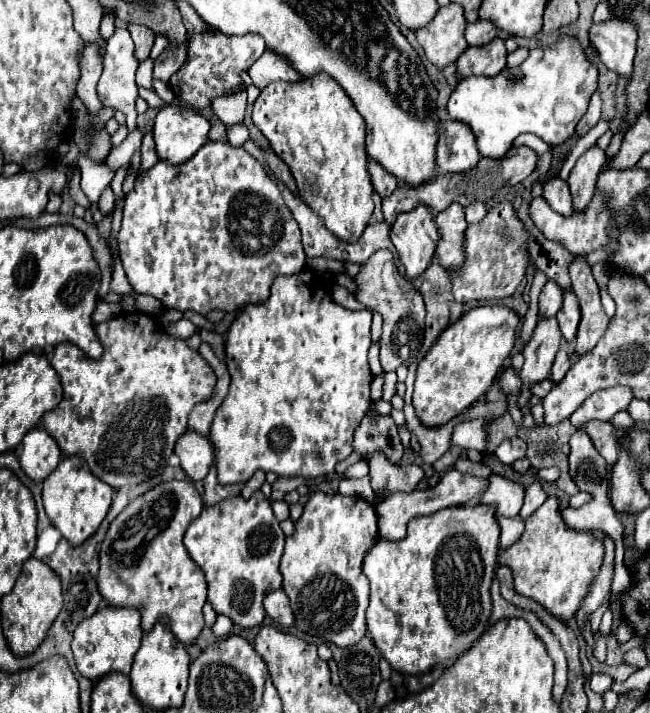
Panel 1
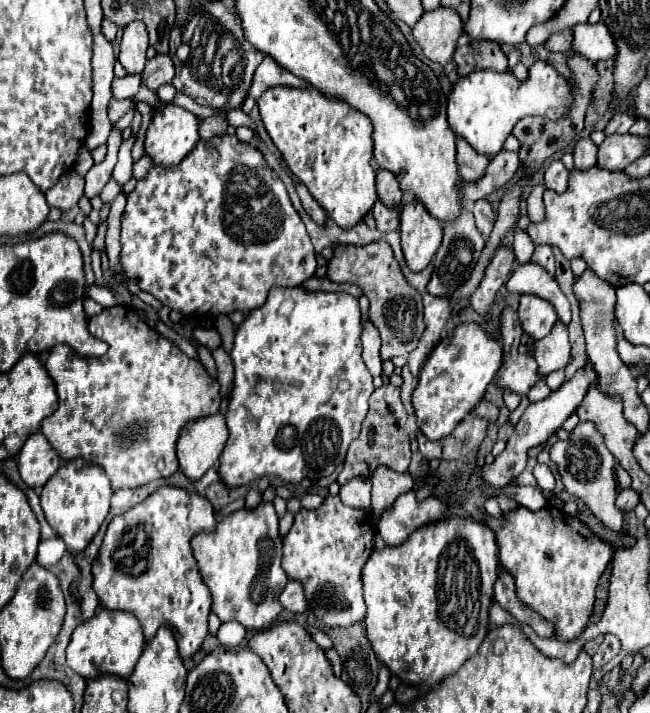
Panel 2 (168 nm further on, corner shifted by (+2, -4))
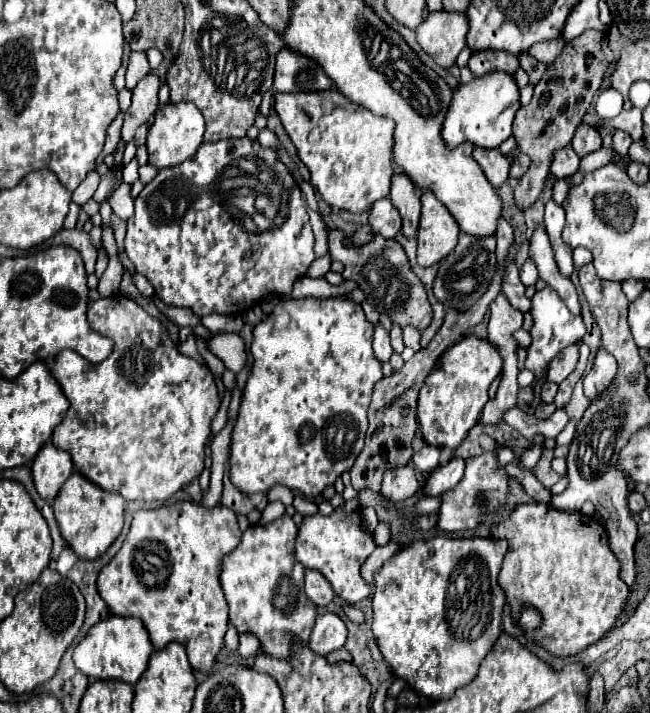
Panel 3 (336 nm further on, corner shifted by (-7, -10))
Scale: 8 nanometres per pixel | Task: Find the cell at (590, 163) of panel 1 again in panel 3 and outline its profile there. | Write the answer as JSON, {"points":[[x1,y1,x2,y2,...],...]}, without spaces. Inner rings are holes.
{"points":[[582,123,582,127,578,127,578,131,572,139,572,147,574,147,578,157,586,157,590,151,596,151,596,149,602,147,600,133,594,127]]}

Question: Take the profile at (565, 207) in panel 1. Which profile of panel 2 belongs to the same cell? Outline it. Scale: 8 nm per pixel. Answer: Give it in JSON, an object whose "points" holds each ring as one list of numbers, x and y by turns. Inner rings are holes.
{"points":[[553,161,545,171,545,187,563,193,567,189,567,177,569,171,565,169,565,165,561,161]]}

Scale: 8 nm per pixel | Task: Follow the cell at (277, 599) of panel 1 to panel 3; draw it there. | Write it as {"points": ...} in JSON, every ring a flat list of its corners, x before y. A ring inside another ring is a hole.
{"points":[[306,571,304,591,316,607,326,607,334,599,334,591,330,591,330,583,326,583,326,579,322,579,322,575,318,575,316,571]]}

